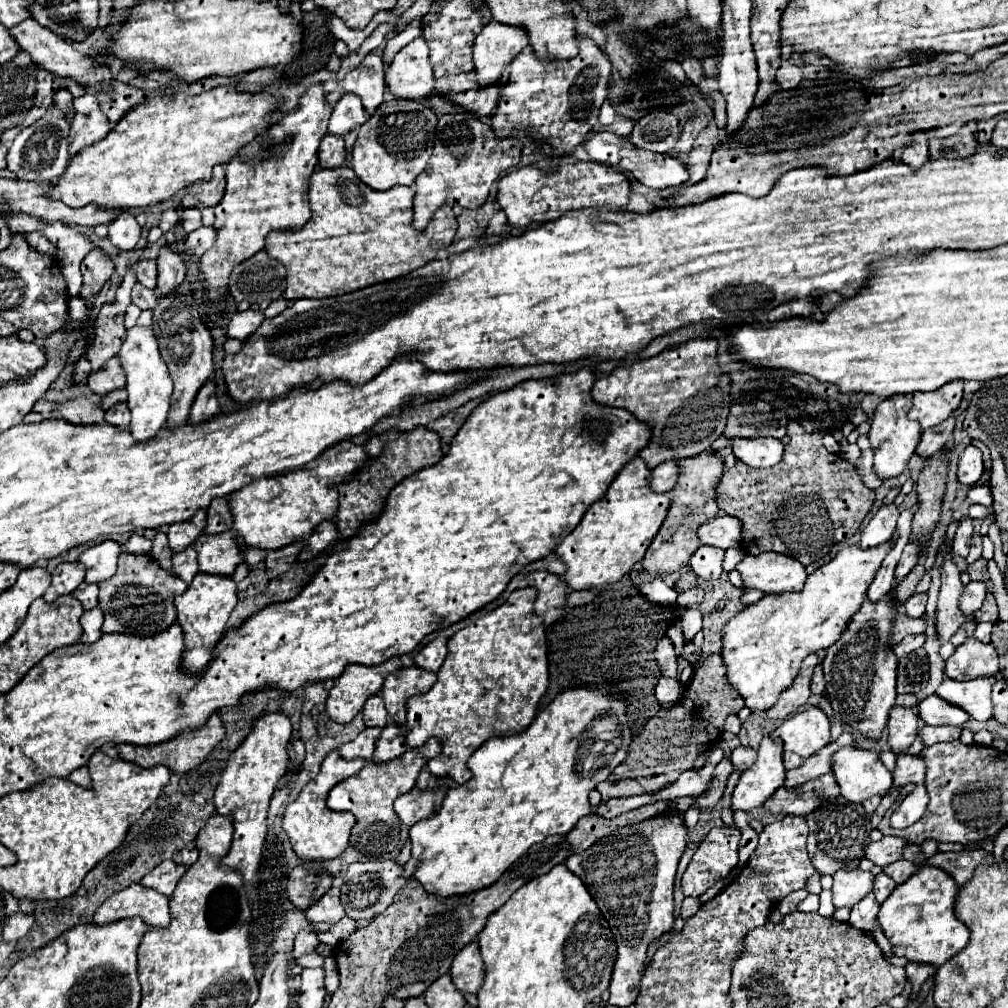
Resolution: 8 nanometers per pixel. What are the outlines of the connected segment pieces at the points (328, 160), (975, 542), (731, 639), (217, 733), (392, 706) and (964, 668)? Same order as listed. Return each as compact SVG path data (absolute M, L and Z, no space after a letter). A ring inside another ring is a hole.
M328 133L318 149L318 159L320 159L320 167L340 167L346 161L346 145L344 139L340 135L332 135Z
M974 533L972 535L972 545L970 545L970 553L968 553L968 557L966 557L966 561L968 563L974 563L978 557L982 555L982 537L978 535L978 533Z
M892 541L872 549L860 549L858 545L844 547L830 563L808 575L802 593L764 595L722 627L720 655L726 665L726 679L750 711L770 709L798 675L804 657L838 641L850 615L862 605L864 593L890 547ZM826 573L830 573L830 577Z
M214 713L208 723L204 727L200 727L198 731L190 731L186 735L180 735L176 739L170 739L166 743L158 743L158 745L146 745L146 747L138 747L138 745L118 745L118 753L122 759L130 761L130 763L136 763L138 767L154 767L154 765L164 765L168 767L172 773L188 773L192 771L196 765L200 765L208 753L224 739L226 735L226 729L224 729L224 723L220 721L220 717Z
M402 667L400 671L390 673L384 679L382 699L386 703L386 711L390 719L398 725L406 721L406 699L418 693L426 693L436 681L436 673L426 671L422 667Z
M968 637L946 661L946 675L956 681L976 679L982 675L998 675L998 655L992 643Z

